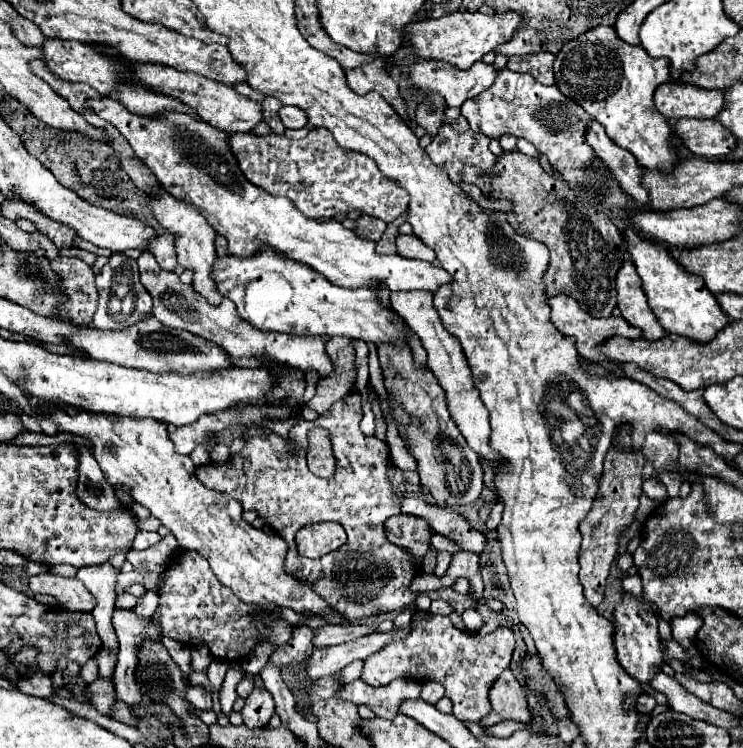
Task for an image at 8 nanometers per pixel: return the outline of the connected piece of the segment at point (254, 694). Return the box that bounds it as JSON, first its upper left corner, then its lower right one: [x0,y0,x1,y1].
[242,688,274,728]

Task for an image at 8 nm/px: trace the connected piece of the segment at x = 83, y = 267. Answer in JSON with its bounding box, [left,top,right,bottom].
[50,256,98,326]

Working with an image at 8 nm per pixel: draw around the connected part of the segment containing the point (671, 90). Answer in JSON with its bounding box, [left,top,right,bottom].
[654,82,724,118]

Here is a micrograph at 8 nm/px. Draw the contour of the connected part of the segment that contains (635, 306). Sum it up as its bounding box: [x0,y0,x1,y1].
[616,258,666,340]

